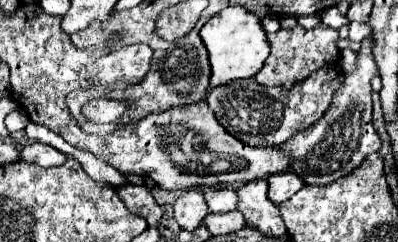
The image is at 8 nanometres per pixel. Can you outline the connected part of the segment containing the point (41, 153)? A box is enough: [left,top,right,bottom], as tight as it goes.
[21,143,67,167]

